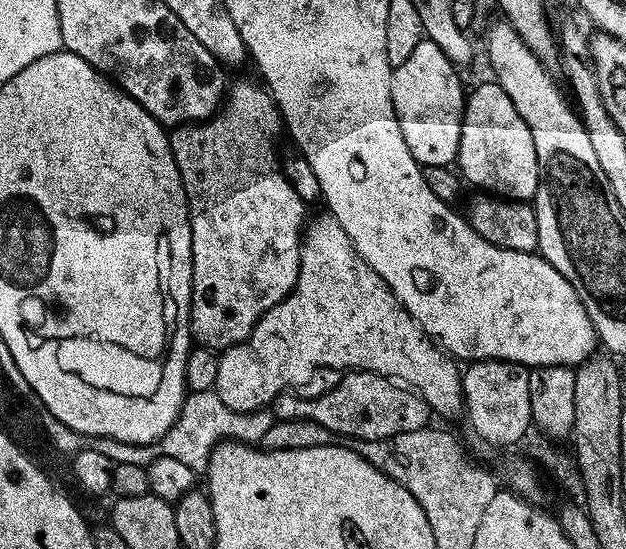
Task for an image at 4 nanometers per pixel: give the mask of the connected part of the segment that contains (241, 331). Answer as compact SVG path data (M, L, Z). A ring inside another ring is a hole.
M230 86L223 106L213 118L203 123L182 123L168 132L169 148L189 202L193 254L193 306L189 309L189 333L202 347L224 349L244 343L257 322L297 286L307 205L289 182L283 163L277 160L273 134L282 127L281 112L272 95L257 95L253 87Z

